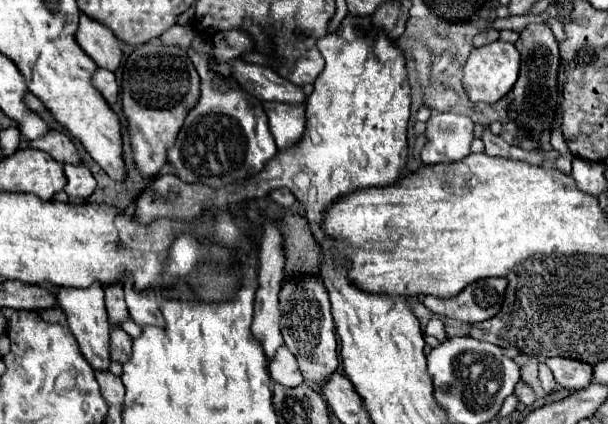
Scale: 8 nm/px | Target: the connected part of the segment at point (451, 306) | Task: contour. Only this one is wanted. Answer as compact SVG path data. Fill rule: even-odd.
M483 278L469 284L453 298L433 298L425 296L423 304L433 312L459 322L483 322L493 318L503 304L503 294L507 288L505 278Z

